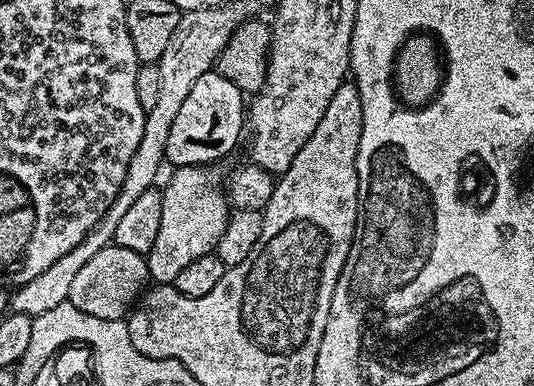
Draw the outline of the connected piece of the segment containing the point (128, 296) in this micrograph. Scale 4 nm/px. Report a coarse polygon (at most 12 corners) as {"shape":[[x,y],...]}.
{"shape":[[112,244],[79,270],[68,303],[124,319],[146,285],[146,257]]}

